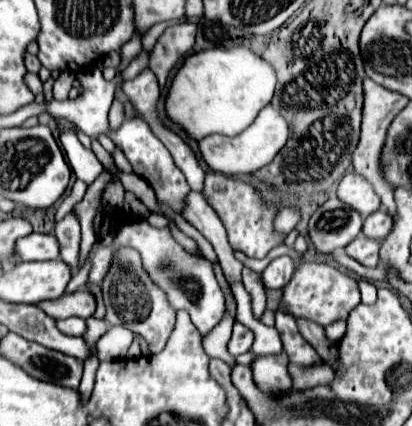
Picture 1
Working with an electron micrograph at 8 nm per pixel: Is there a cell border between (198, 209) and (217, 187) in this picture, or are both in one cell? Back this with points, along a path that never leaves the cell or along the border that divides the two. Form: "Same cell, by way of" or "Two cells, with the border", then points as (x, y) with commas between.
Two cells, with the border (203, 194), (206, 201), (216, 210), (217, 216), (219, 216), (227, 231), (230, 245), (235, 250)

